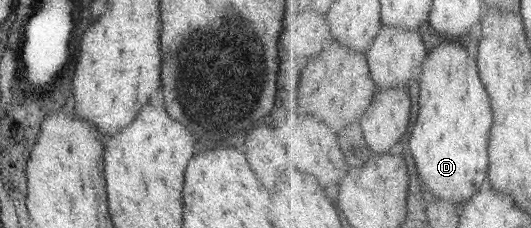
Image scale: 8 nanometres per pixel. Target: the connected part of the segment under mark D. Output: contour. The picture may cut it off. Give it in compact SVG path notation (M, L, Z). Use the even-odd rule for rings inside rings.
M464 39L446 40L427 56L420 73L421 98L416 126L412 131L411 147L419 164L425 191L429 197L472 203L489 182L491 167L491 135L495 127L495 110L491 94L481 77L479 59L471 57L469 43Z

